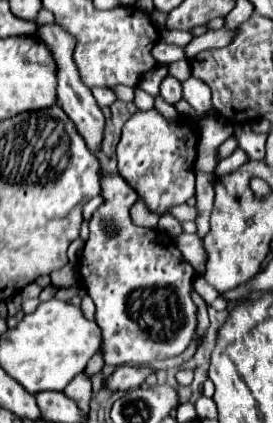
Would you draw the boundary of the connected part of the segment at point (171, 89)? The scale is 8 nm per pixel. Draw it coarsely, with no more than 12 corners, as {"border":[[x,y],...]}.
{"border":[[165,76],[159,88],[171,104],[181,98],[181,82]]}

